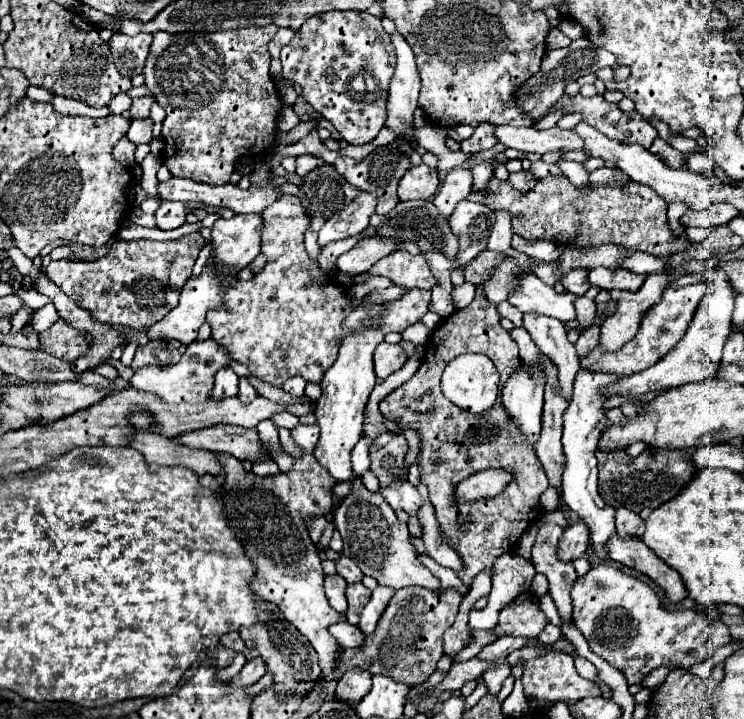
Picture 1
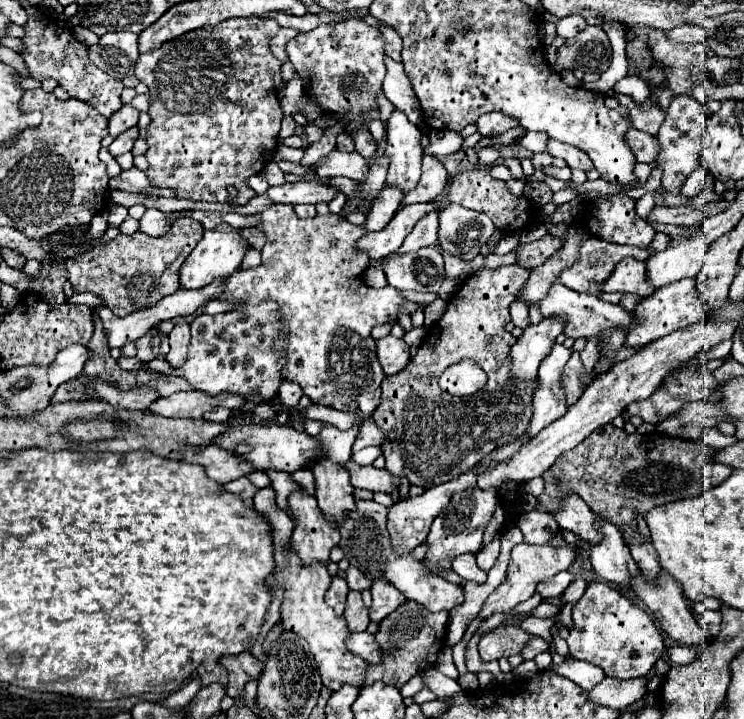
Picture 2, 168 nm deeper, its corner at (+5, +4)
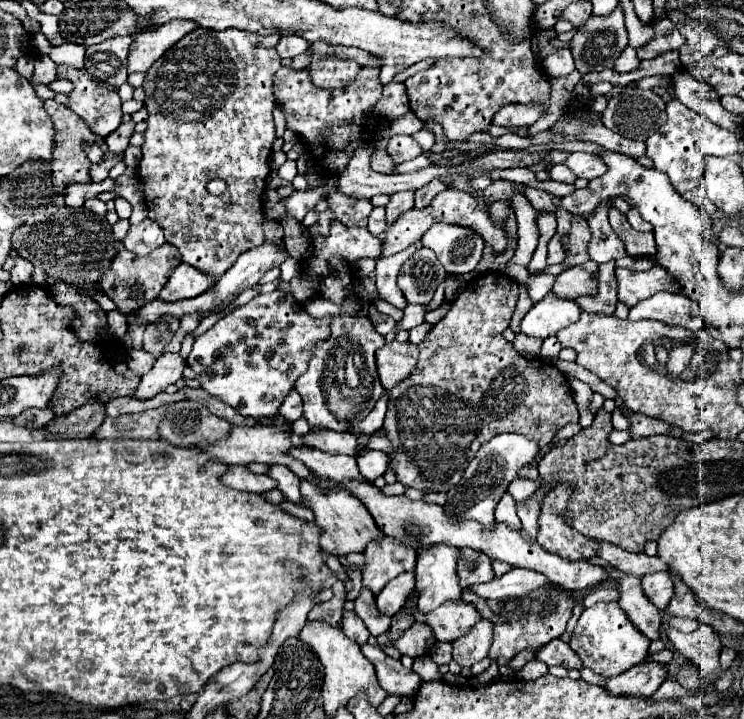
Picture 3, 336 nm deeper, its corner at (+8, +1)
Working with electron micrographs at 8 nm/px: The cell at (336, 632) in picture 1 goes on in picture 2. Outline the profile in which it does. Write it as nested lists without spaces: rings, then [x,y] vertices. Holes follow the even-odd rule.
[[[351,633],[347,639],[347,645],[353,653],[363,657],[367,663],[381,663],[383,655],[381,649],[375,643],[375,637],[371,633]]]

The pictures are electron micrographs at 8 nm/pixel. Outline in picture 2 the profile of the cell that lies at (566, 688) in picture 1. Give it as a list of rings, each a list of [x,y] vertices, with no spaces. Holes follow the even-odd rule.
[[[567,659],[563,665],[559,665],[559,667],[553,667],[559,675],[563,675],[563,677],[567,677],[567,679],[571,679],[573,683],[577,683],[581,689],[593,689],[603,677],[605,677],[605,673],[603,673],[603,669],[599,669],[599,667],[595,667],[595,665],[591,665],[591,663],[587,663],[587,661],[579,661],[579,659]]]

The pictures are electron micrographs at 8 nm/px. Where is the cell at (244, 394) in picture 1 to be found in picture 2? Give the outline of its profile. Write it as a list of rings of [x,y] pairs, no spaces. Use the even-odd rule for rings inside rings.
[[[187,391],[187,393],[171,393],[167,397],[159,397],[155,403],[149,405],[149,413],[161,415],[161,417],[191,417],[201,419],[205,411],[213,407],[227,407],[227,409],[239,409],[243,405],[241,397],[235,395],[217,395],[211,397],[207,393]]]

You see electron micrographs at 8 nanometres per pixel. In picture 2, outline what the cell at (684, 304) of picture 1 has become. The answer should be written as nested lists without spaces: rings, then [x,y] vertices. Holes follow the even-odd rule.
[[[681,279],[677,283],[671,283],[671,285],[657,289],[651,297],[641,299],[641,305],[635,307],[635,313],[637,313],[637,317],[641,317],[641,321],[627,337],[629,347],[647,345],[647,343],[657,341],[673,331],[679,331],[679,329],[685,329],[689,325],[705,321],[705,305],[697,293],[695,279]]]

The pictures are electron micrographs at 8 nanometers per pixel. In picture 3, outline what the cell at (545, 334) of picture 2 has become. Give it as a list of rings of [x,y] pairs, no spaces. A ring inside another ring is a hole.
[[[552,292],[534,304],[520,322],[520,332],[530,338],[556,336],[558,330],[570,326],[580,316],[580,308],[574,300],[558,300]]]

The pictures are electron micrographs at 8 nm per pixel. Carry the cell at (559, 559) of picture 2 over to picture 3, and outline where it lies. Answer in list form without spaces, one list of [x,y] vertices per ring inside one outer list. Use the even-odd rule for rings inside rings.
[[[480,618],[464,636],[460,636],[452,646],[452,658],[460,664],[460,666],[472,666],[476,662],[480,662],[482,658],[486,658],[488,648],[492,644],[492,634],[490,634],[490,620]]]

